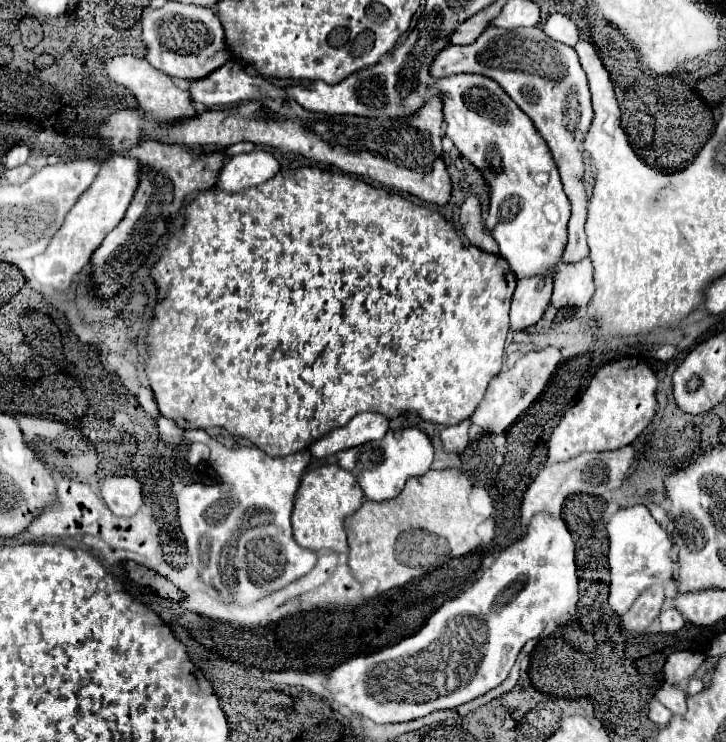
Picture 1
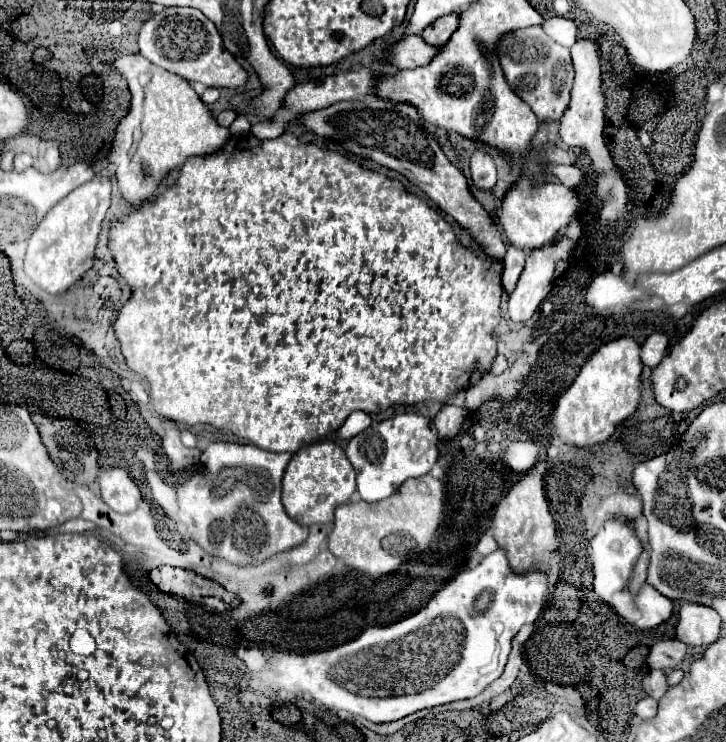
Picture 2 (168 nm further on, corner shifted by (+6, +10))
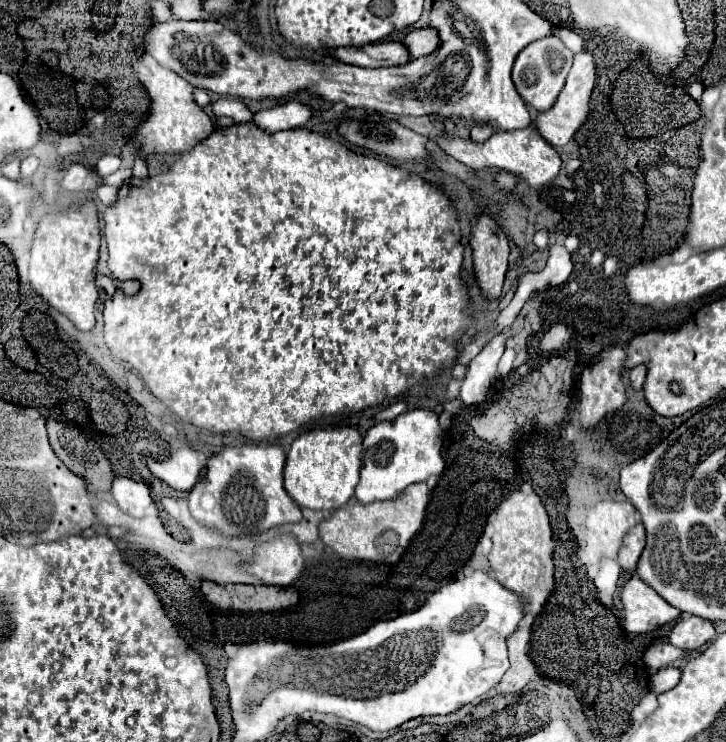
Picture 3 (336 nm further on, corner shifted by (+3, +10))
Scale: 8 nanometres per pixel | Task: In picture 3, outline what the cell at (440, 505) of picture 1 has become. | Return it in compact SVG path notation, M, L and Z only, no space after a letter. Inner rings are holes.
M411 484L401 496L389 502L373 504L345 504L331 514L329 520L319 524L321 540L347 560L371 560L371 562L397 562L409 540L423 524L425 508L429 502L427 484Z

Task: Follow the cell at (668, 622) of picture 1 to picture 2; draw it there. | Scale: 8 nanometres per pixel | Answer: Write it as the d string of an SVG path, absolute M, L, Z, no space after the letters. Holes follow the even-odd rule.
M648 584L640 590L636 598L636 606L640 610L640 620L636 622L636 628L642 630L654 628L672 616L672 600Z

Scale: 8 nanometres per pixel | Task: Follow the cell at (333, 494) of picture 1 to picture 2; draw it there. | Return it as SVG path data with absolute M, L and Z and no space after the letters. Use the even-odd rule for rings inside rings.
M322 440L296 452L282 480L282 504L288 516L304 526L334 522L334 510L340 502L348 502L356 490L354 468L348 462L342 446L332 440Z

